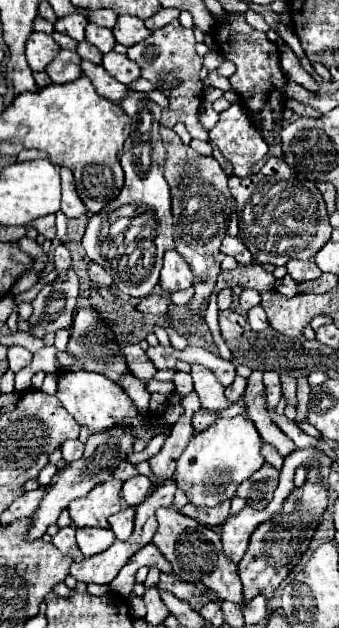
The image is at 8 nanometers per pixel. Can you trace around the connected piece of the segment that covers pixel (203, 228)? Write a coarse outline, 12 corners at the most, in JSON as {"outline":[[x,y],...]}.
{"outline":[[160,126],[174,242],[194,274],[190,322],[216,288],[230,218],[212,156]]}

